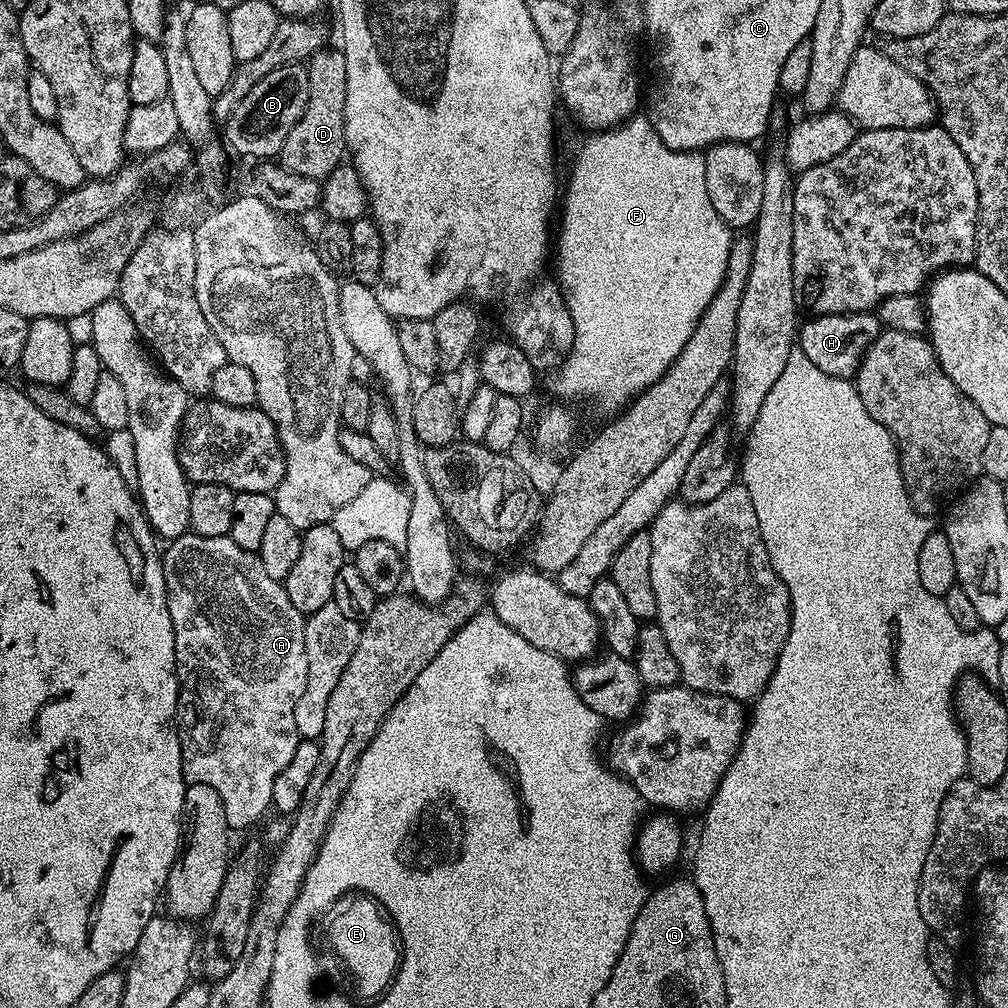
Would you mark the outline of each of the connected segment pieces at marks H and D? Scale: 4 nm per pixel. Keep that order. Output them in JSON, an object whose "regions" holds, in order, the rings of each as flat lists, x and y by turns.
{"regions":[[[875,311,812,316,799,325,798,348,814,362,814,366,818,366,818,370,831,376,852,378,859,370,866,350,880,337,881,331,880,318]],[[325,46,306,62,308,69,308,101,302,118,286,134,278,162,302,178,323,181,339,164,345,163,346,142,346,58,339,47]]]}

